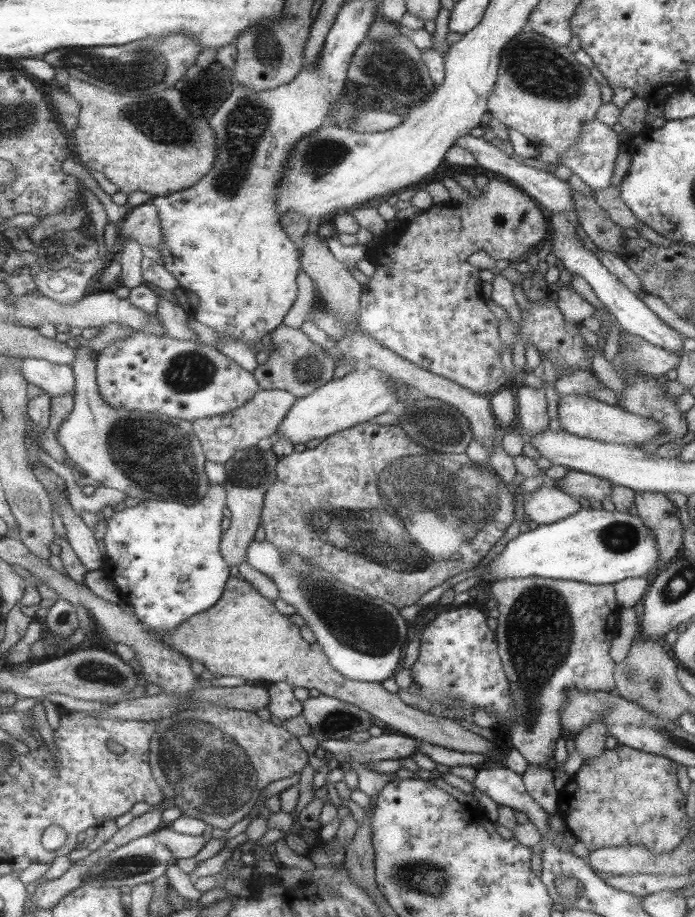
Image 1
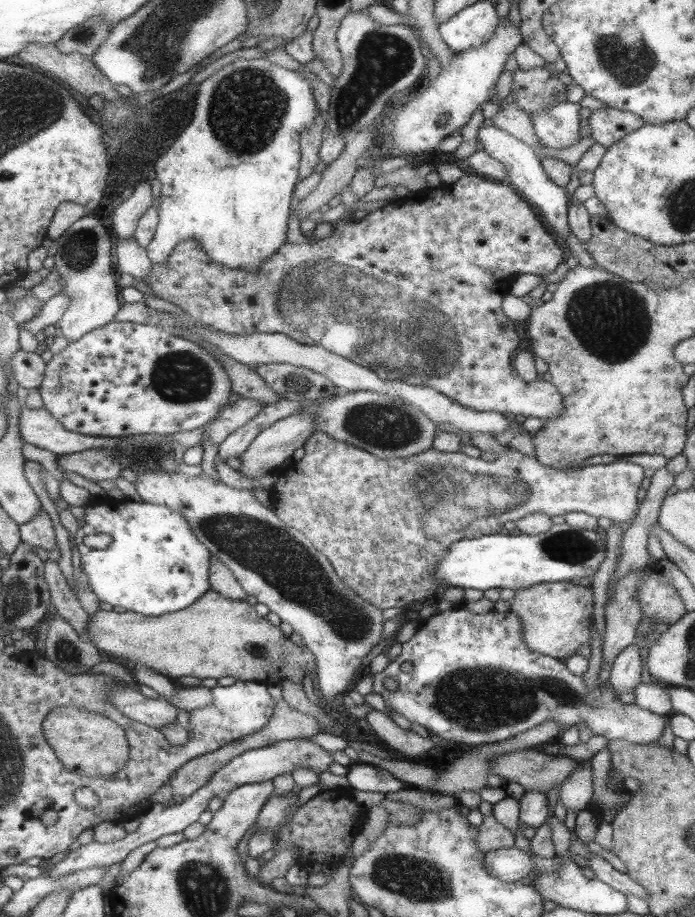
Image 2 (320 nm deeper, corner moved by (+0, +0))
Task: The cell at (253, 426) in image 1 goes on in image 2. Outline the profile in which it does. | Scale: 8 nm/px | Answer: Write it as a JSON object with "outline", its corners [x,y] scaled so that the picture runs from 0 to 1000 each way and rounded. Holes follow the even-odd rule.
{"outline":[[[344,434],[332,442],[324,442],[312,457],[295,466],[288,481],[299,477],[306,484],[314,485],[331,471],[364,456],[376,443],[371,436],[360,434]]]}

